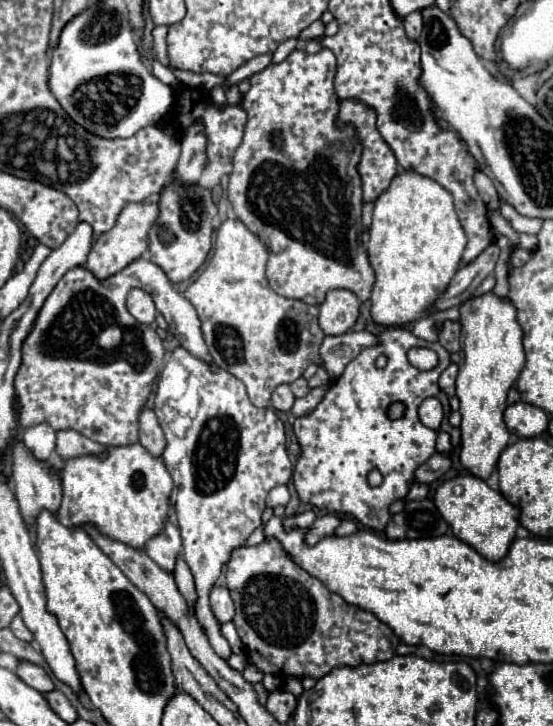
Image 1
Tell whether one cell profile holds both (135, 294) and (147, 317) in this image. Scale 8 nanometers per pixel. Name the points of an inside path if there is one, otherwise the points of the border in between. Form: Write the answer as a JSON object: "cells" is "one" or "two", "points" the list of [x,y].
{"cells":"one","points":[[149,313]]}

